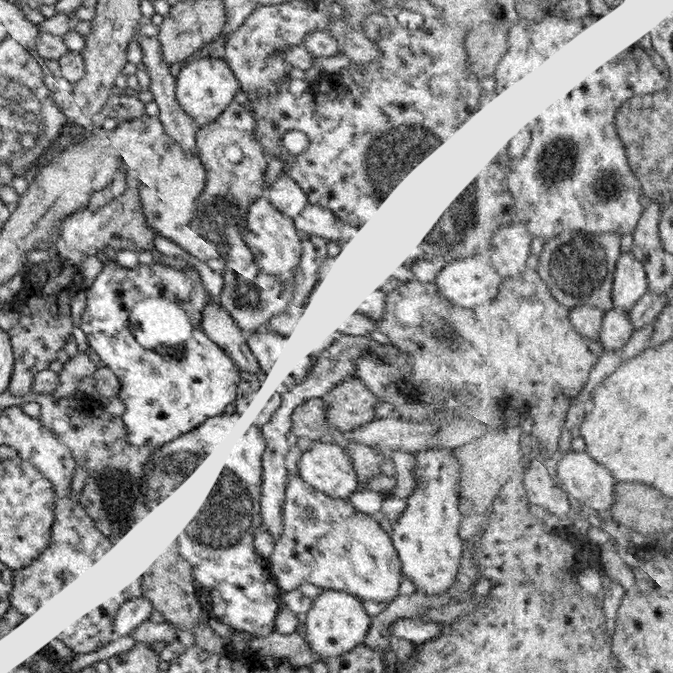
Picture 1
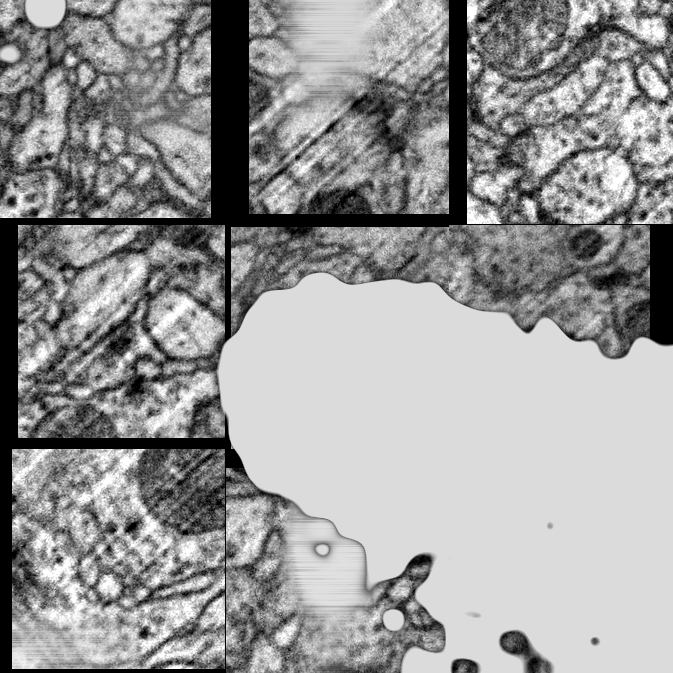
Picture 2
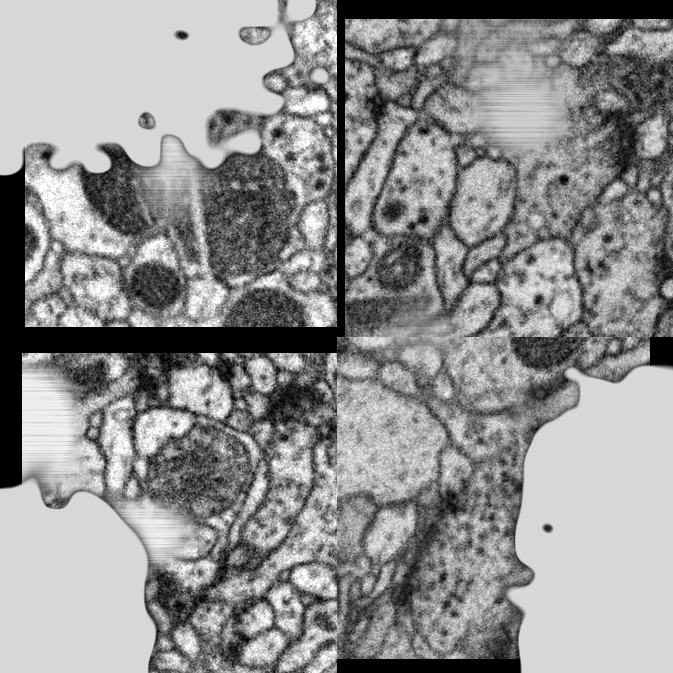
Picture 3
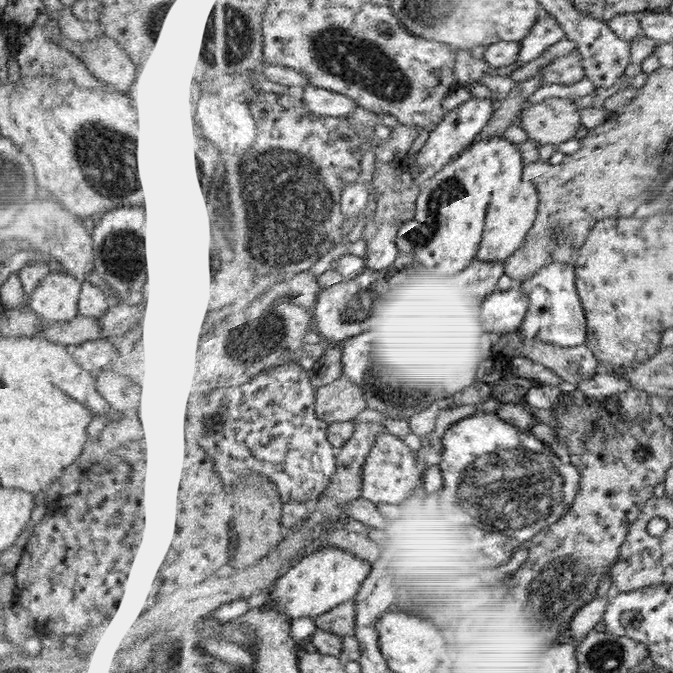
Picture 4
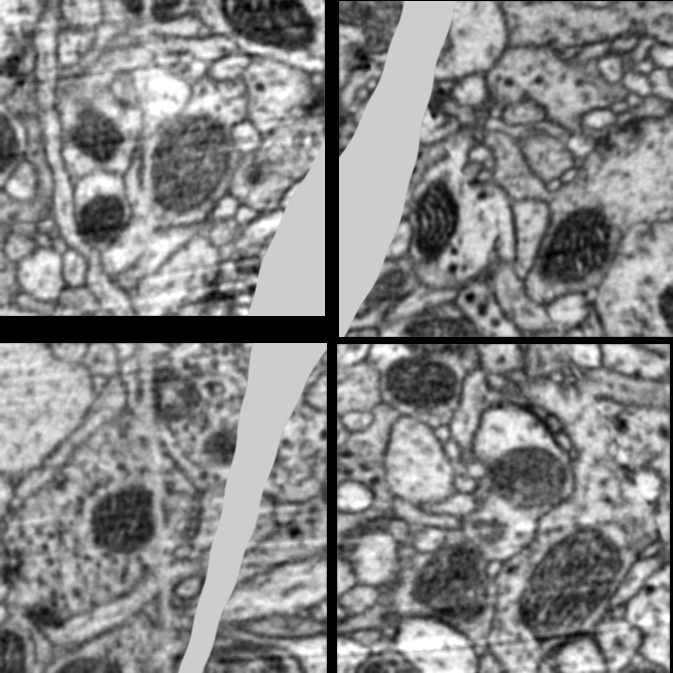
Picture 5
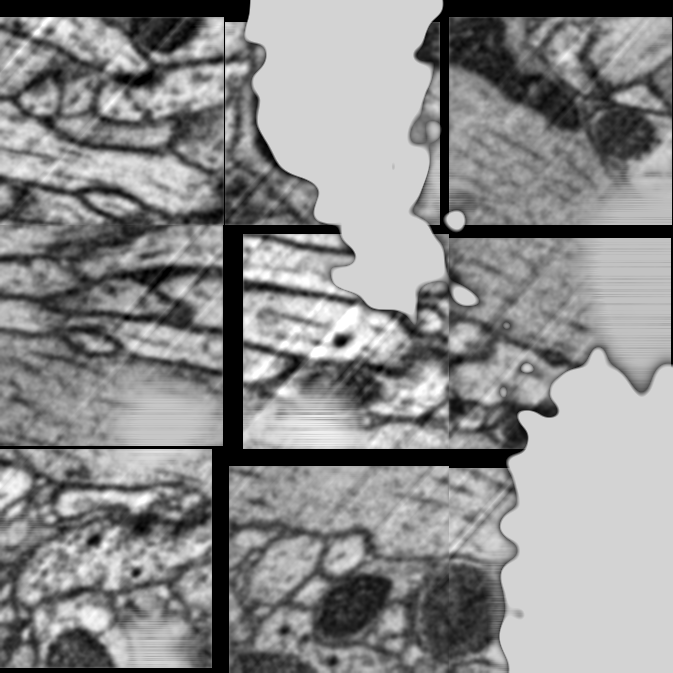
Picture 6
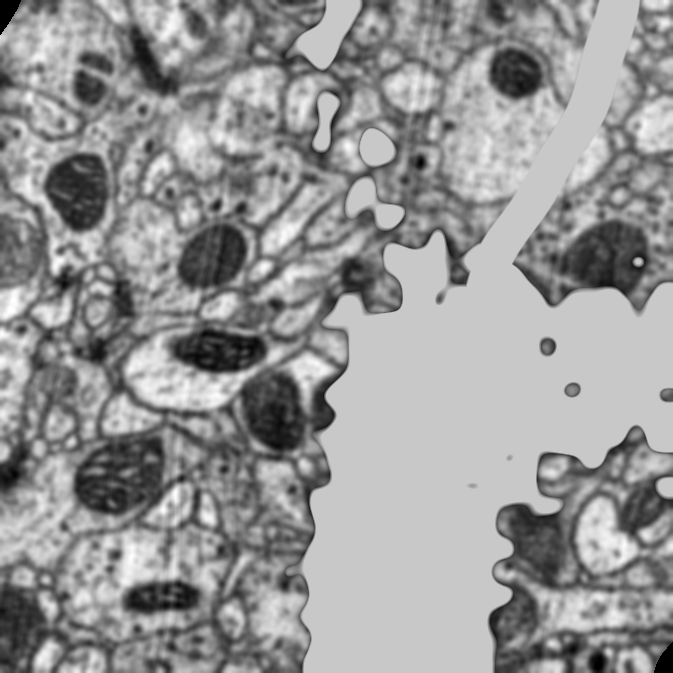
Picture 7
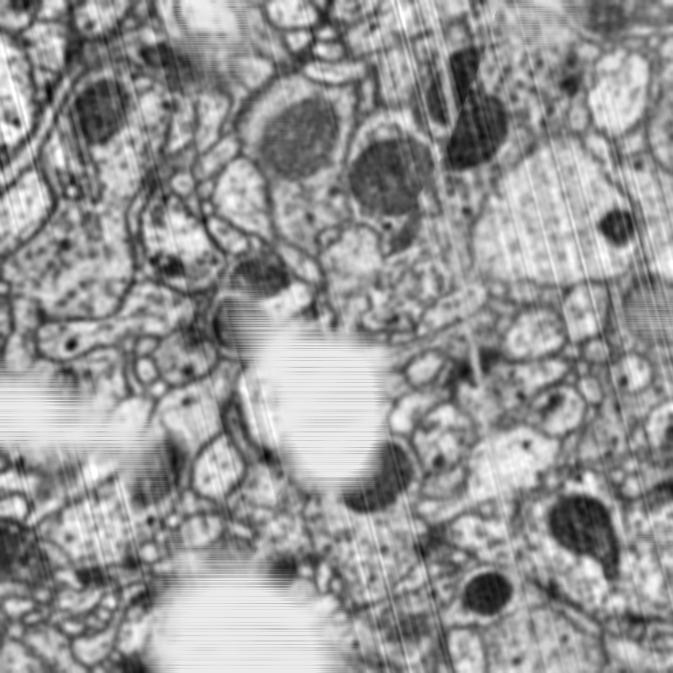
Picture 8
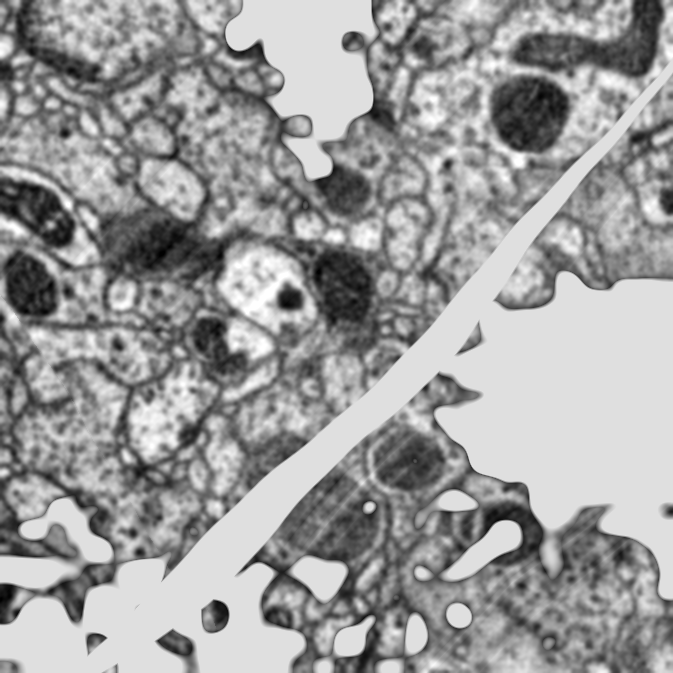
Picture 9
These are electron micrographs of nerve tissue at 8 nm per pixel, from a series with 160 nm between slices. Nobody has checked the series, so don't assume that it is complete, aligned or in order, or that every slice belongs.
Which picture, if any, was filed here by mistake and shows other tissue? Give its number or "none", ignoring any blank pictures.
6

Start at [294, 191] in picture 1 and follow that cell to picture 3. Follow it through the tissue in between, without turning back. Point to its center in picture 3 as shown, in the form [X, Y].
[360, 199]

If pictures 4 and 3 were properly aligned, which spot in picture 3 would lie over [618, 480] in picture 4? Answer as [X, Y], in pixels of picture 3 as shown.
[293, 445]

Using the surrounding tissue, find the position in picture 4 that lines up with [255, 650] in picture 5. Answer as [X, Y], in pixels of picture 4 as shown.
[254, 666]

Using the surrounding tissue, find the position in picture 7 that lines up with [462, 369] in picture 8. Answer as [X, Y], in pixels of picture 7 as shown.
[331, 194]

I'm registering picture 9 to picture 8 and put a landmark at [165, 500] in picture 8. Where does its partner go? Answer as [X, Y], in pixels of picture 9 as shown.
[105, 161]

